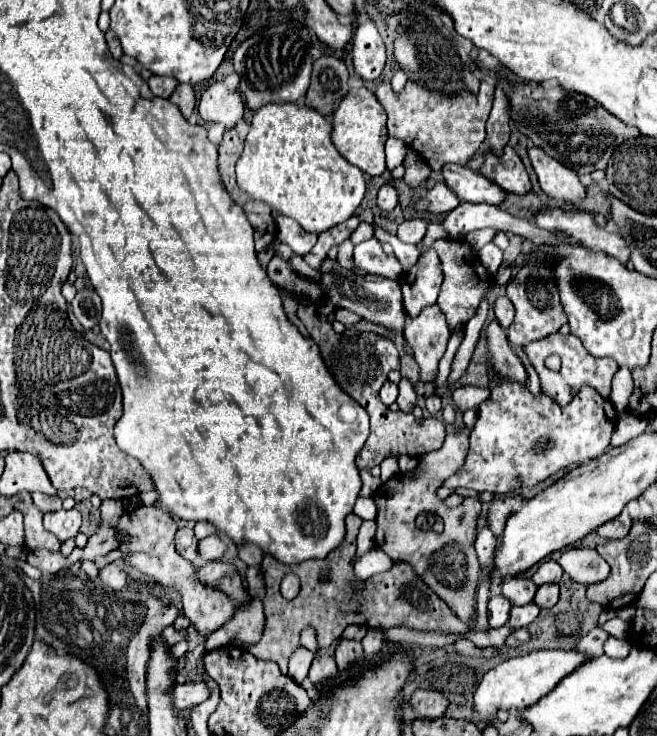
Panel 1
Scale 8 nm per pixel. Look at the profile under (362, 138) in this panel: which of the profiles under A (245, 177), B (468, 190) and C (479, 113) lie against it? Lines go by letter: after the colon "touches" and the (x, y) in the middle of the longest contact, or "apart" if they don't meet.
A: touches (338, 151)
B: apart
C: touches (385, 111)

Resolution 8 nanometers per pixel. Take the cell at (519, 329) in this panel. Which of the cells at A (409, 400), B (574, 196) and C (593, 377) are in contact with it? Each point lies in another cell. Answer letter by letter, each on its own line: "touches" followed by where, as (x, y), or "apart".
A: apart
B: apart
C: touches (541, 338)

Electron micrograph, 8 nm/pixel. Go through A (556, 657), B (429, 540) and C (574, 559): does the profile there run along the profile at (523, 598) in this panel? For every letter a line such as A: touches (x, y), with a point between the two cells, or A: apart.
A: apart
B: apart
C: apart

